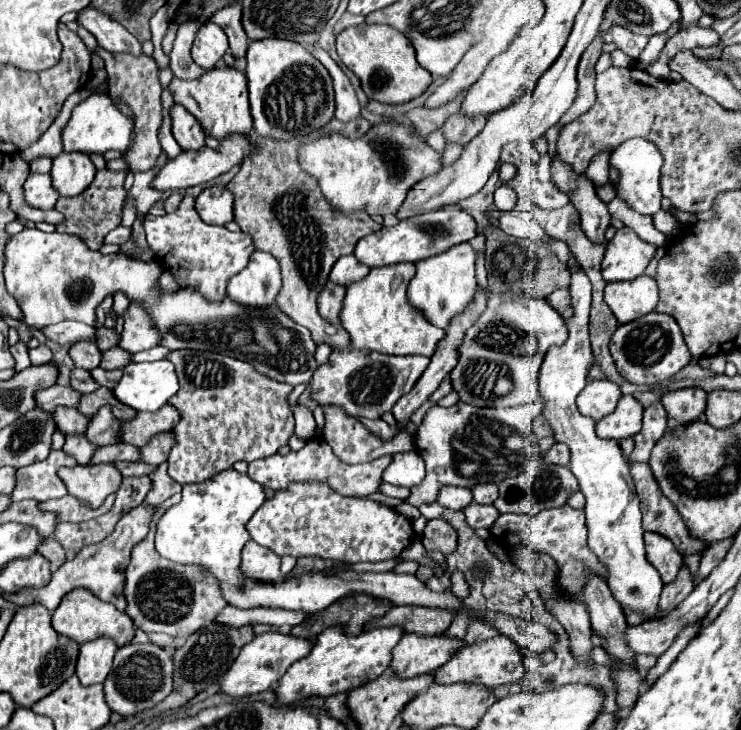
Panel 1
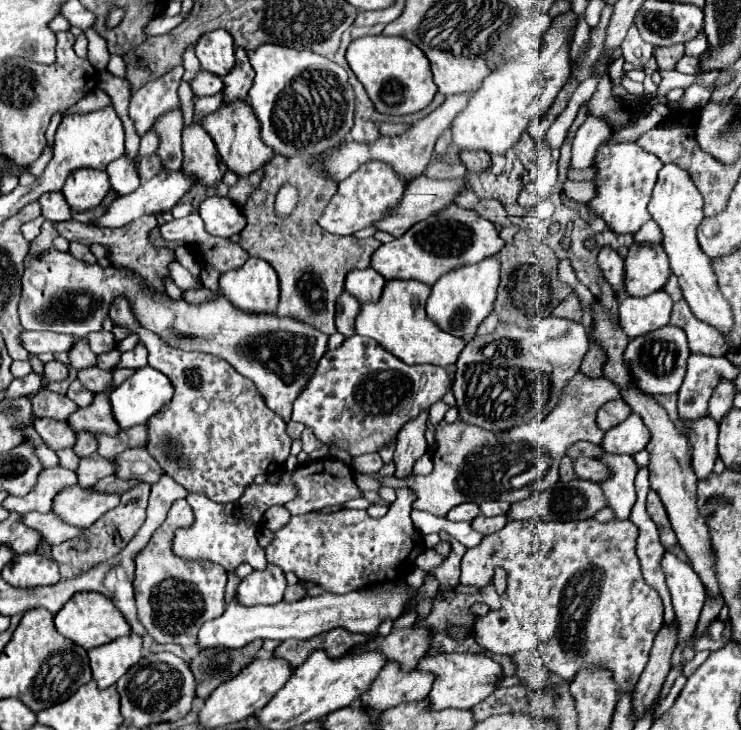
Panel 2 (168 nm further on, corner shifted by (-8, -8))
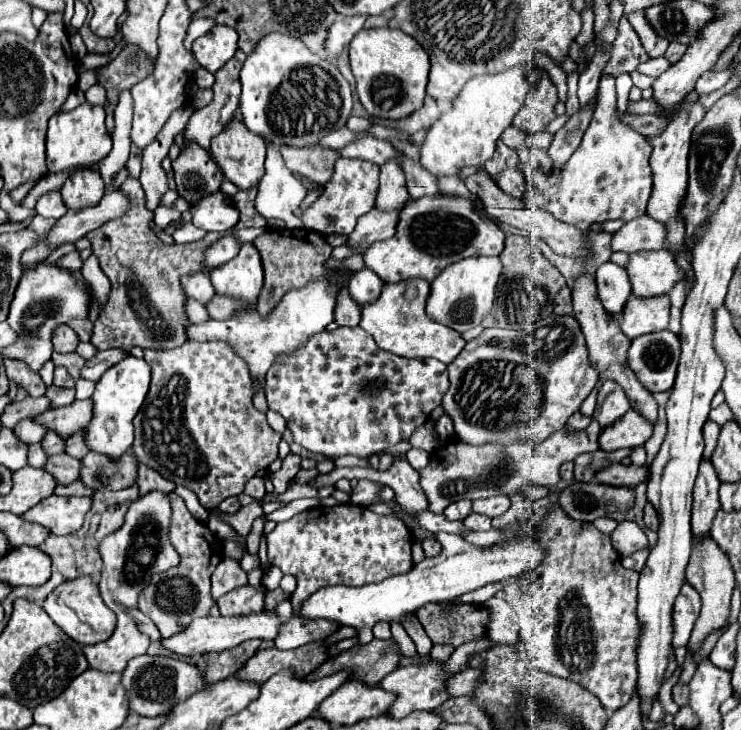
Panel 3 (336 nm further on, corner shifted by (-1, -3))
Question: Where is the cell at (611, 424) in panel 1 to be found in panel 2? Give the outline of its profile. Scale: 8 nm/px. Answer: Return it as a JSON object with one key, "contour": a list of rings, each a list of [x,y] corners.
{"contour":[[[630,414],[622,424],[604,434],[602,448],[612,454],[636,454],[646,448],[650,432],[638,414]]]}

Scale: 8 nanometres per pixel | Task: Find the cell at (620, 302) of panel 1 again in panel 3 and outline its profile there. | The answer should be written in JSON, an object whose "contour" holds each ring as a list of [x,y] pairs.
{"contour":[[[661,295],[661,299],[629,299],[625,311],[621,313],[621,331],[635,339],[639,335],[663,331],[669,325],[669,297]]]}

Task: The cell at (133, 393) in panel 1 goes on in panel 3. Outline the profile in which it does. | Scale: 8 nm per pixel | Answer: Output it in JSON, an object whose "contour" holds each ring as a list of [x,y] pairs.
{"contour":[[[127,355],[121,363],[113,365],[103,373],[103,377],[97,381],[95,393],[91,395],[93,401],[93,419],[85,427],[85,445],[105,455],[113,461],[117,461],[123,453],[127,453],[133,445],[133,417],[137,415],[151,381],[151,369],[143,359],[135,359]]]}

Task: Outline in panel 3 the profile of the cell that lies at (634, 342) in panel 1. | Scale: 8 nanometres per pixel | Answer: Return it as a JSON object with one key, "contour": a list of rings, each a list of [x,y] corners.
{"contour":[[[659,331],[633,339],[627,361],[647,391],[669,391],[675,383],[679,353],[679,337],[671,331]]]}

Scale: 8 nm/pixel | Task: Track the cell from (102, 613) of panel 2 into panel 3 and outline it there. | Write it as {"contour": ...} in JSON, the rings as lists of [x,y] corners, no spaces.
{"contour":[[[77,577],[73,581],[63,581],[47,599],[43,609],[47,615],[77,643],[81,645],[95,645],[113,633],[115,627],[115,613],[103,603],[99,595],[99,587],[93,577]]]}

